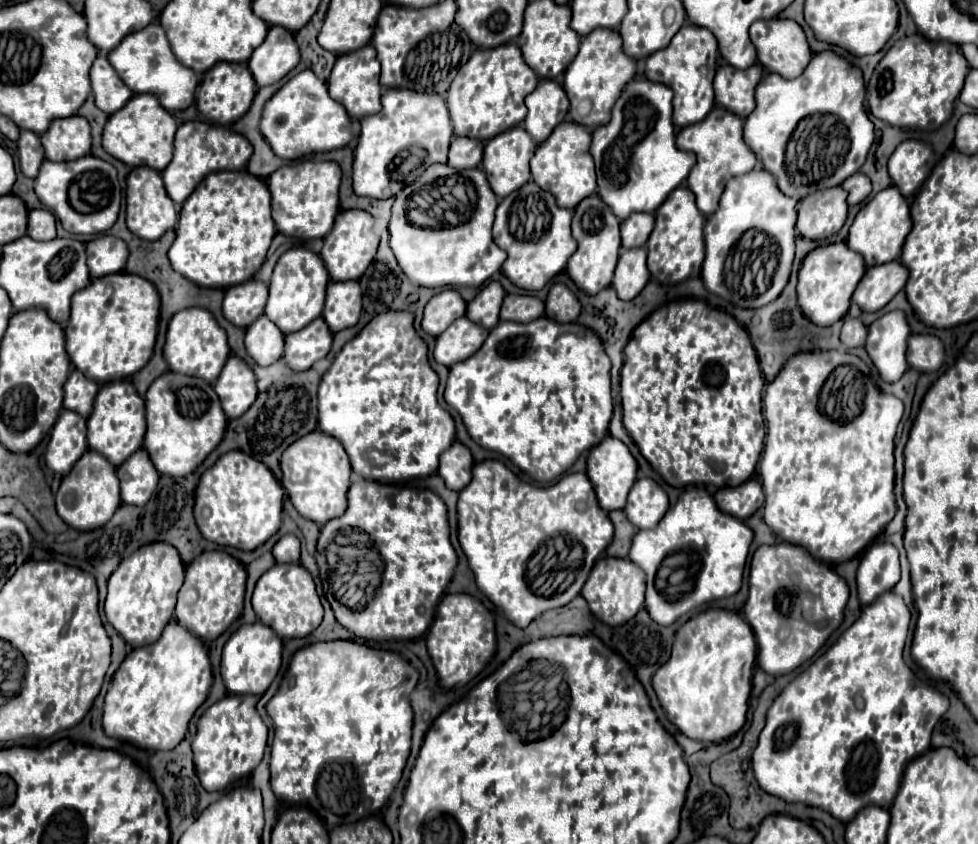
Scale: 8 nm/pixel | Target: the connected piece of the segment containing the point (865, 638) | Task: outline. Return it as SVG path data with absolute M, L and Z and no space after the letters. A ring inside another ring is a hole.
M890 543L870 545L860 557L858 599L862 605L872 603L876 597L878 599L864 607L854 625L846 629L842 637L806 669L806 673L800 673L790 681L768 709L766 725L752 755L754 775L760 789L766 793L788 803L804 803L824 809L834 819L848 823L868 805L890 809L908 761L930 749L932 729L948 711L948 697L936 689L922 687L902 659L910 627L910 611L900 595L888 591L894 589L898 581L900 563L896 547Z

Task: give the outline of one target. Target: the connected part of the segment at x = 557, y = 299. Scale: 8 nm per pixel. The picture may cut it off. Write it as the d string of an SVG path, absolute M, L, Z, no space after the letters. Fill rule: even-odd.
M552 285L546 299L546 317L556 323L574 323L580 315L580 303L574 293L564 285Z

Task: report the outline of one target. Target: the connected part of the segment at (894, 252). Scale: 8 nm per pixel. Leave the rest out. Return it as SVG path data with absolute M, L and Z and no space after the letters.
M888 187L880 193L876 193L870 203L866 203L860 213L856 215L850 235L848 235L848 247L856 253L860 253L866 261L866 267L872 265L884 265L888 261L900 259L900 249L904 245L904 237L912 229L912 219L910 219L910 205L902 197L902 193L896 187Z

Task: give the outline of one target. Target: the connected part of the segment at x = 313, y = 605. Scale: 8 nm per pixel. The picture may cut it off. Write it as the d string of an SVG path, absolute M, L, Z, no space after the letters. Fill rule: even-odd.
M282 563L268 569L256 583L252 595L252 607L260 623L268 625L282 639L308 637L322 623L322 603L316 593L316 585L310 573L298 563Z

